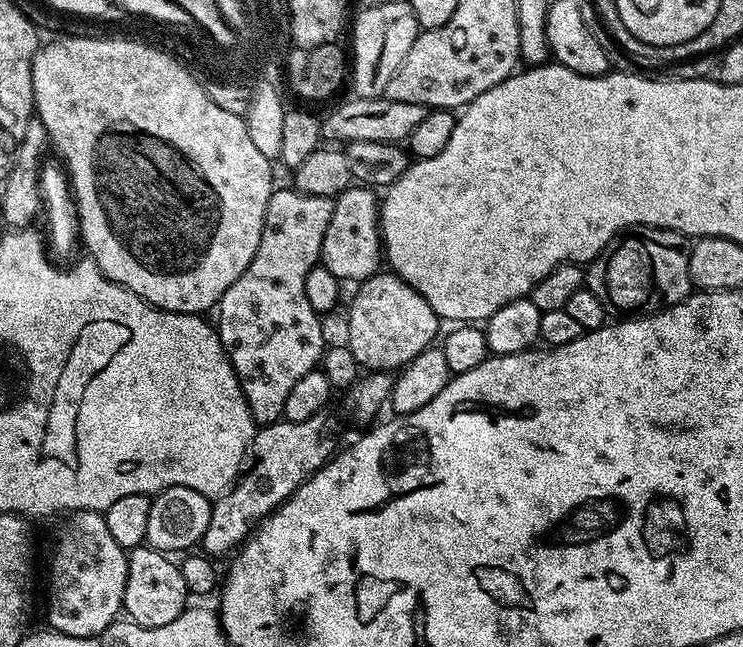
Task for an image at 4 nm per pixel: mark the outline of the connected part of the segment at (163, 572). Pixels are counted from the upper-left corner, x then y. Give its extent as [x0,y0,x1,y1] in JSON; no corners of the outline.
[123,546,190,628]

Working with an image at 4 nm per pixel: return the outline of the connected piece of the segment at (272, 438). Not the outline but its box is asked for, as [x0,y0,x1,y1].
[202,412,338,557]

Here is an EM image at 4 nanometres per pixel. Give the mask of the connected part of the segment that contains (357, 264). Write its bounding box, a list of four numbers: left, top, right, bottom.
[320,186,381,282]

